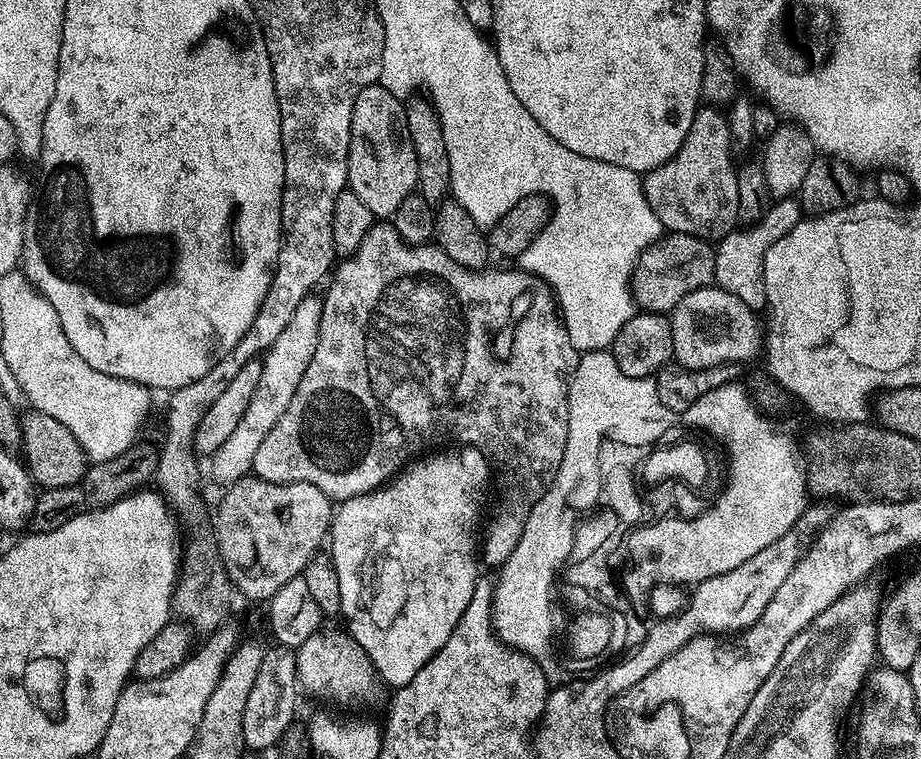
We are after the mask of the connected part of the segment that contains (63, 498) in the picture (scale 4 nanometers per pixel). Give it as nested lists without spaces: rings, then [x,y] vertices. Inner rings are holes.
[[[133,446],[117,458],[101,464],[93,463],[83,479],[74,486],[45,488],[37,495],[34,514],[30,521],[32,532],[49,532],[58,530],[62,522],[70,522],[78,514],[93,512],[95,508],[105,508],[107,504],[118,502],[128,493],[139,489],[147,480],[151,481],[156,474],[154,452],[148,448]]]

